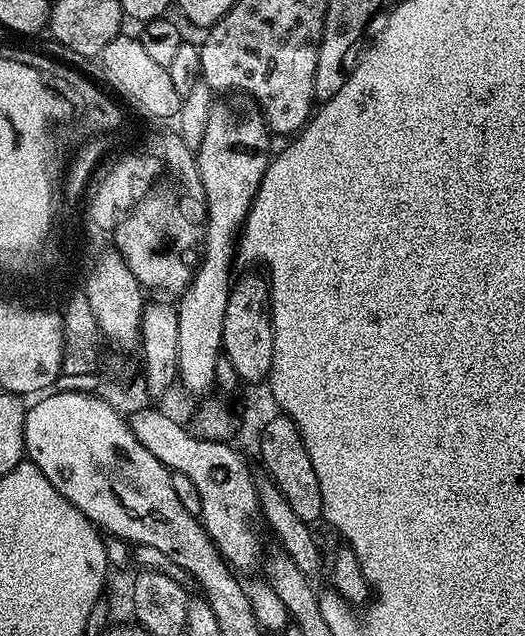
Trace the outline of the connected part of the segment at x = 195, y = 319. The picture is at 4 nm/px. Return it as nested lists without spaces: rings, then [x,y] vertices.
[[[259,109],[220,110],[208,113],[204,135],[195,151],[199,170],[198,186],[204,189],[208,205],[208,227],[202,230],[202,257],[192,282],[179,295],[178,375],[179,385],[192,394],[204,396],[216,385],[216,365],[222,356],[222,320],[226,320],[226,300],[232,291],[232,258],[238,254],[238,235],[252,207],[262,176],[270,161],[270,131]]]

